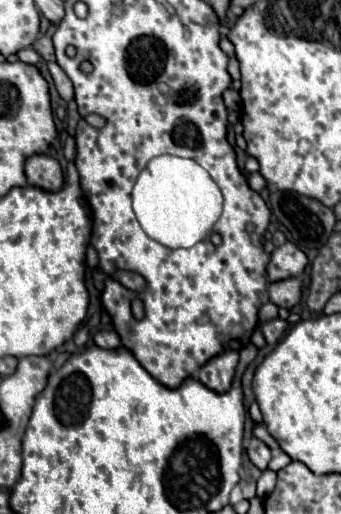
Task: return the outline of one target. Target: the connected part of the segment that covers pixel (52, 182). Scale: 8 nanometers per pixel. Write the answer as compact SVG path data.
M36 154L36 156L26 158L24 172L26 172L28 184L44 188L44 190L54 192L54 190L60 190L62 184L64 184L60 164L46 154Z

